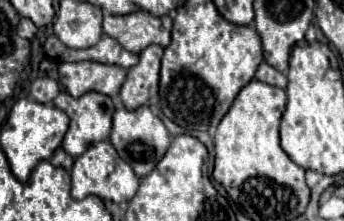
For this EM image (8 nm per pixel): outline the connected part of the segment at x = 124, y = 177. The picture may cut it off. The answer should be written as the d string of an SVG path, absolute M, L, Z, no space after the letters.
M98 142L90 150L86 150L82 156L78 156L74 160L72 198L82 200L82 198L94 194L94 196L98 196L102 200L112 200L112 202L120 204L120 202L128 202L136 194L138 182L140 180L136 178L136 174L130 170L130 166L126 162L122 162L122 158L118 158L118 154L110 146L110 142Z

